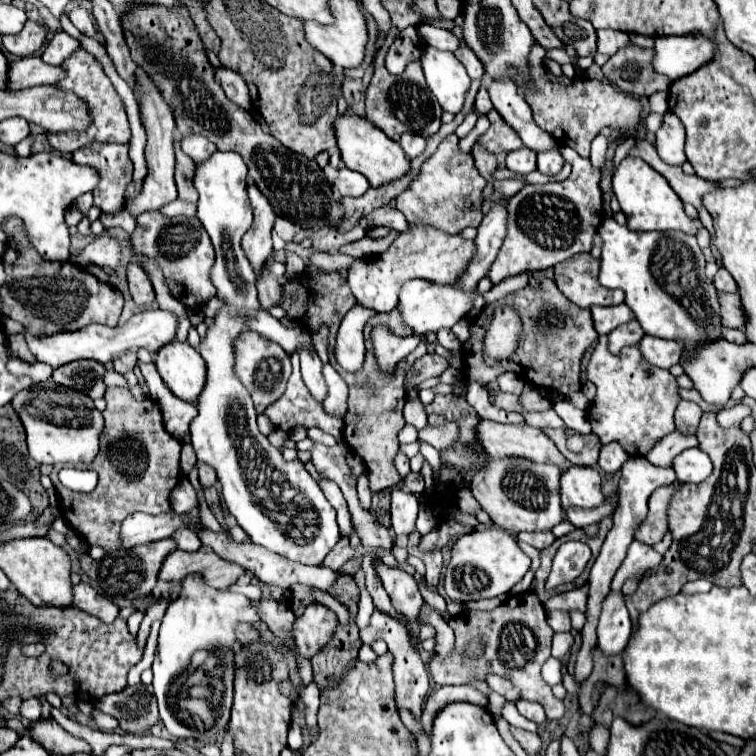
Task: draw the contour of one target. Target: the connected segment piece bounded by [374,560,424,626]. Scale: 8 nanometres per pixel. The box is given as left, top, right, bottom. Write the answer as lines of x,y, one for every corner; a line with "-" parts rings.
376,560
374,566
378,570
378,576
380,576
386,592
390,594
390,600
392,600
396,612
402,614
412,626
418,624
418,616
420,616
424,598
418,590
418,584
414,582
414,578
398,568
390,568
390,566
382,564
380,560

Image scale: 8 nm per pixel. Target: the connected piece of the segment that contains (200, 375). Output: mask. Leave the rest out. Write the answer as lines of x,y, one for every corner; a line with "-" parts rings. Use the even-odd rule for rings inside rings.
172,342
158,350
154,364
176,398
198,404
198,396
206,384
206,364
198,350
188,342

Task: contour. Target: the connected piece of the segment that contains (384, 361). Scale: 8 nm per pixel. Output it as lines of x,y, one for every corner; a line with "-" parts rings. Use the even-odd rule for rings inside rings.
378,324
372,330
372,342
374,342
374,354
378,360
378,366
382,370
390,370
400,360
404,360
410,352
414,352
420,338
414,334
408,338
398,338
388,330
388,326

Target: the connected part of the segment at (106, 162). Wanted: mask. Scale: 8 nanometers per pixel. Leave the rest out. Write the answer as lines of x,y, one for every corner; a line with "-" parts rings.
94,142
72,154
72,160
78,164
88,164
98,172
98,188
94,188
94,206
102,212
114,212
124,206
124,190
132,180
132,162
128,158
128,144
100,144

